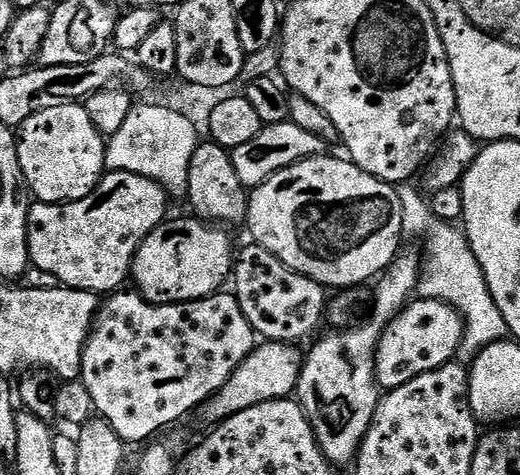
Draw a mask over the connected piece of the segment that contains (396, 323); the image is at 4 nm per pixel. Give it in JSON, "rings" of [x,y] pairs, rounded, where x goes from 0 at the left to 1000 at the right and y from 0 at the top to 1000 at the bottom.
{"rings":[[[813,625],[812,629],[792,632],[781,646],[762,663],[762,667],[752,674],[752,678],[744,684],[742,693],[737,695],[737,703],[733,705],[733,714],[729,716],[729,728],[725,731],[725,739],[721,741],[721,796],[729,800],[729,817],[737,823],[750,823],[762,819],[763,815],[771,815],[779,806],[787,806],[794,798],[802,798],[802,789],[810,789],[812,785],[823,785],[825,781],[833,781],[835,777],[844,777],[852,768],[865,768],[869,762],[877,758],[875,741],[881,745],[890,731],[890,665],[885,663],[883,653],[873,651],[869,642],[856,634],[842,634],[840,629],[833,629],[831,625]]]}

